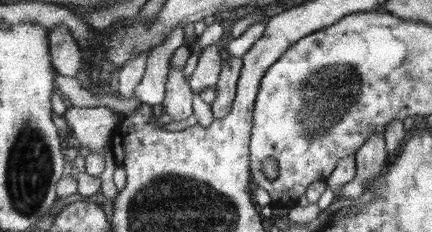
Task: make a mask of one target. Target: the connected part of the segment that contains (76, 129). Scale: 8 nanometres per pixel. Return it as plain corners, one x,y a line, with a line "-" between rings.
69,106
64,114
72,133
80,142
81,147
88,147
90,153
99,154
104,158
104,147
109,136
116,128
116,113
106,106
101,107
72,107

